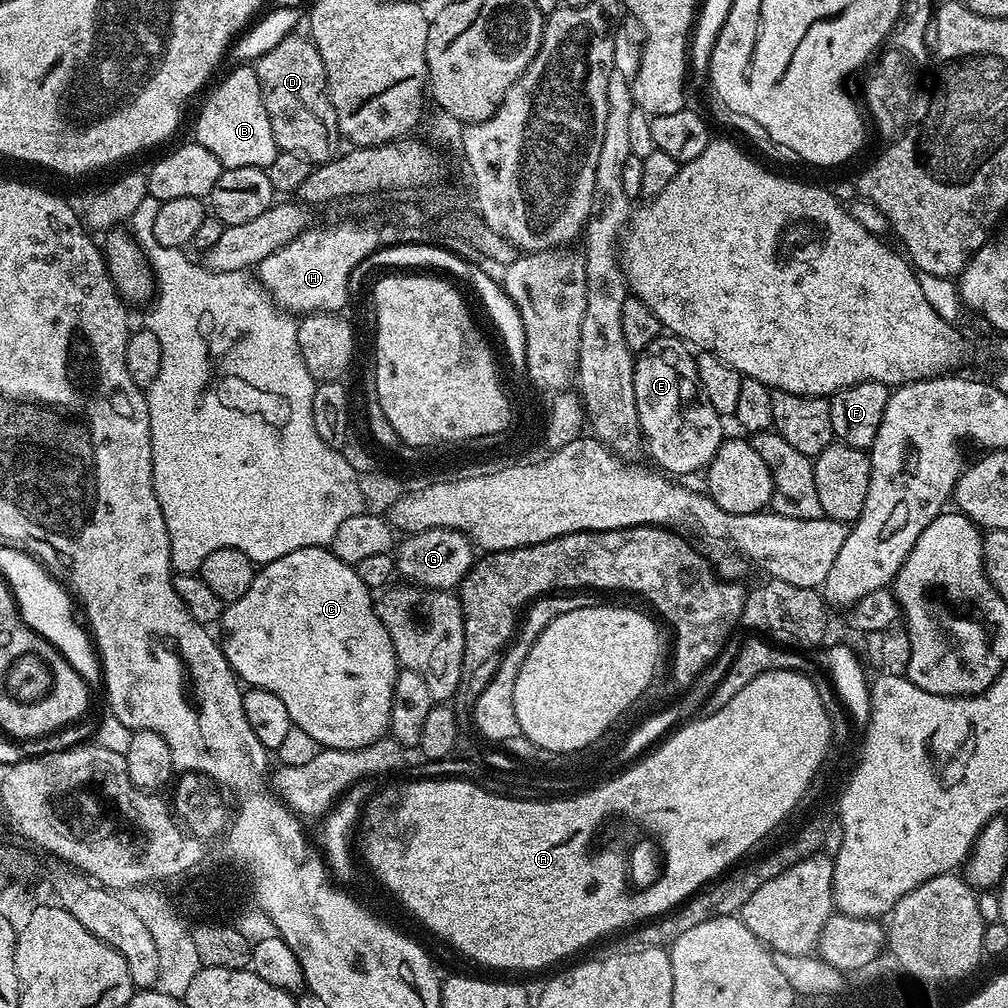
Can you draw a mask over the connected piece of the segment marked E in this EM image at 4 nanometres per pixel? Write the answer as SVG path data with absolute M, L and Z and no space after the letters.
M661 334L658 339L652 340L642 349L635 357L634 363L636 366L634 398L640 419L640 431L643 443L645 445L648 443L649 454L656 459L655 467L676 478L684 478L680 476L688 476L691 472L703 473L714 458L718 446L726 438L726 432L724 432L725 421L714 410L714 406L710 406L698 382L696 356L693 349L679 336Z

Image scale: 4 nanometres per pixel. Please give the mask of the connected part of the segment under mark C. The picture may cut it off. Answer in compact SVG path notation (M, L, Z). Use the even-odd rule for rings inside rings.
M331 547L303 548L294 550L294 554L282 554L270 563L263 565L257 571L254 582L250 582L250 590L242 594L233 604L227 605L223 610L224 617L220 620L220 628L224 631L222 647L224 657L228 660L232 671L248 688L261 688L270 690L270 694L278 694L282 698L282 706L286 706L286 714L290 714L293 725L301 728L314 742L318 742L321 749L341 748L342 750L354 750L362 746L370 746L373 742L381 739L388 732L390 722L390 706L392 705L392 691L398 671L396 651L390 642L390 634L386 634L386 626L380 621L380 613L374 607L373 593L358 578L353 565L342 562L333 554Z

